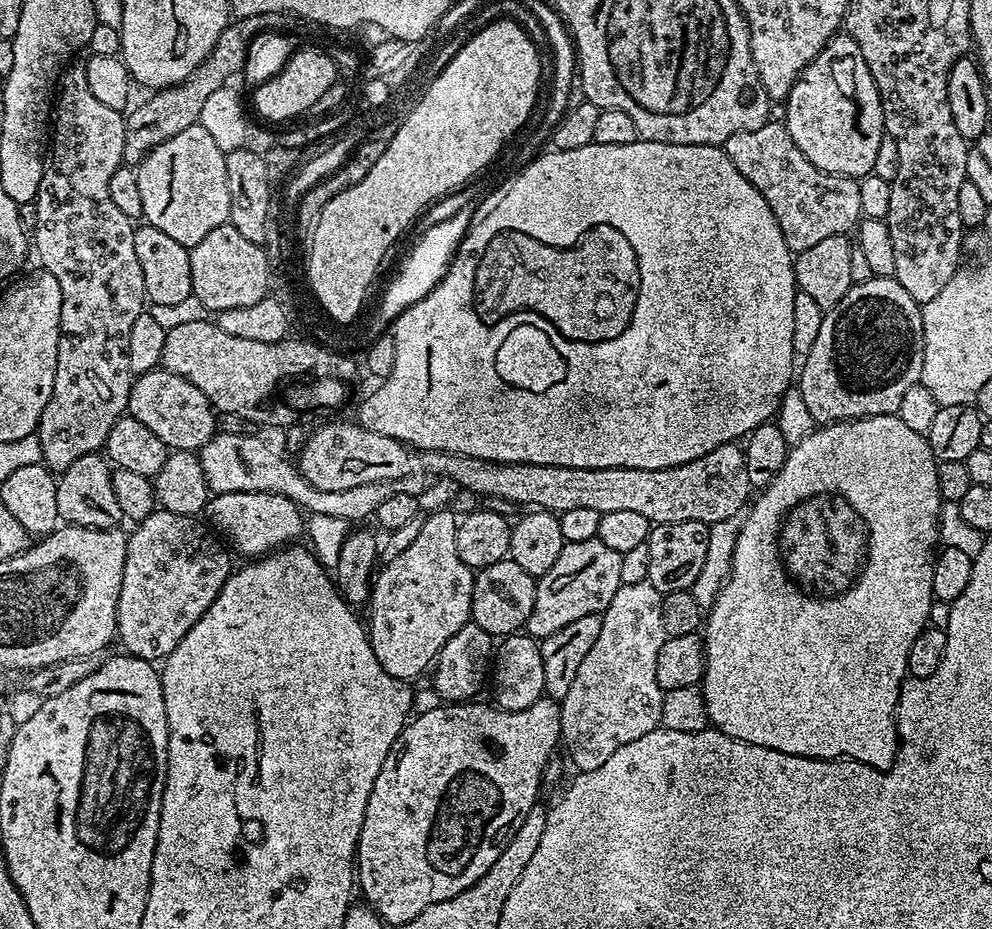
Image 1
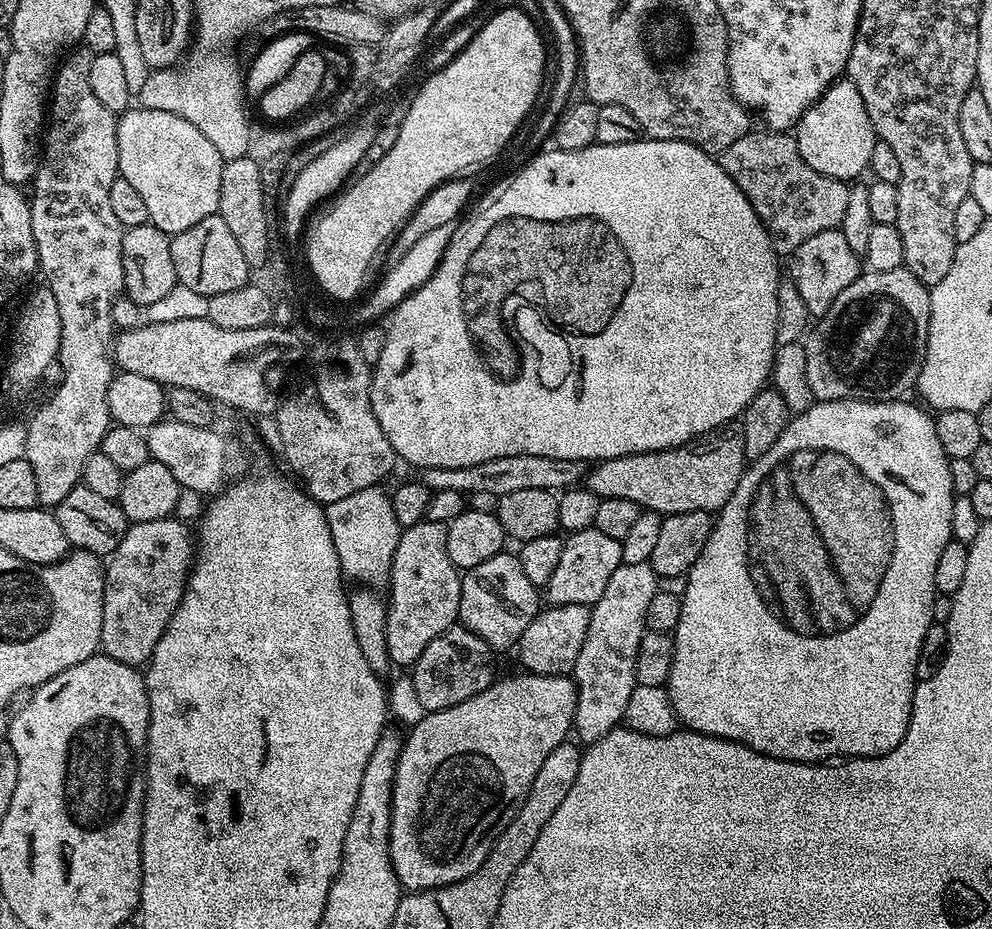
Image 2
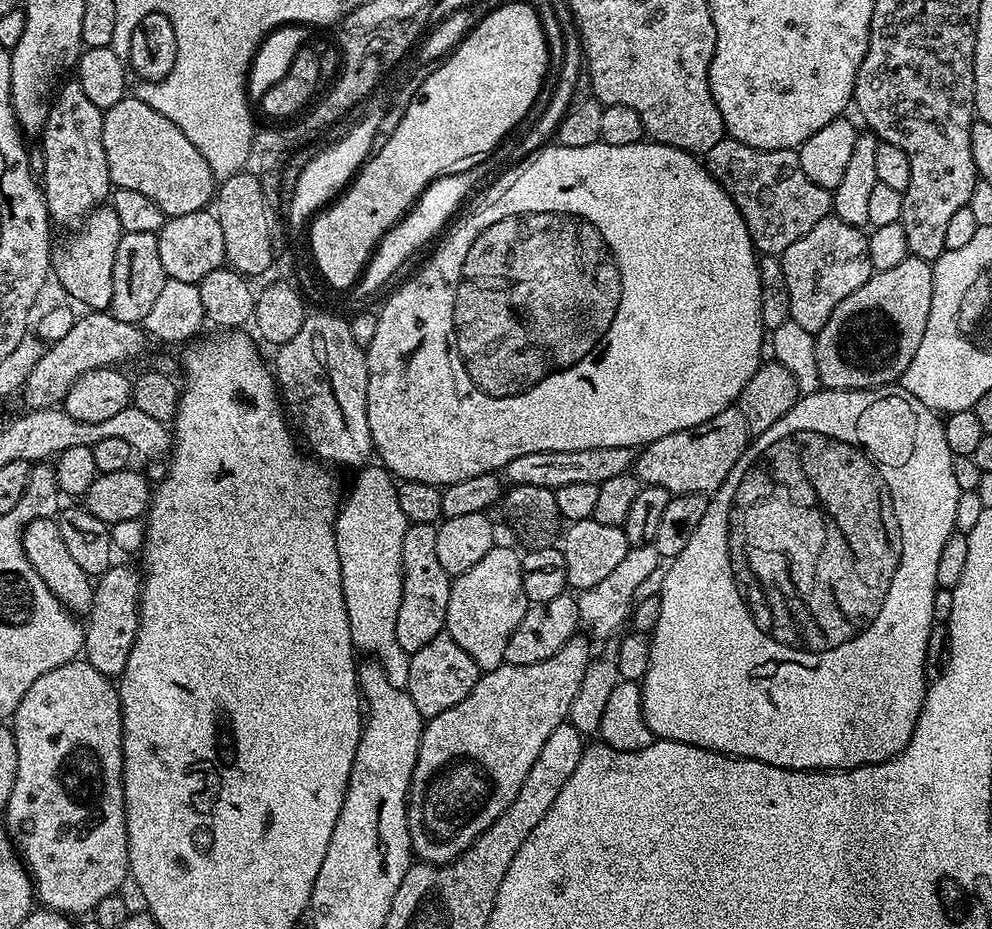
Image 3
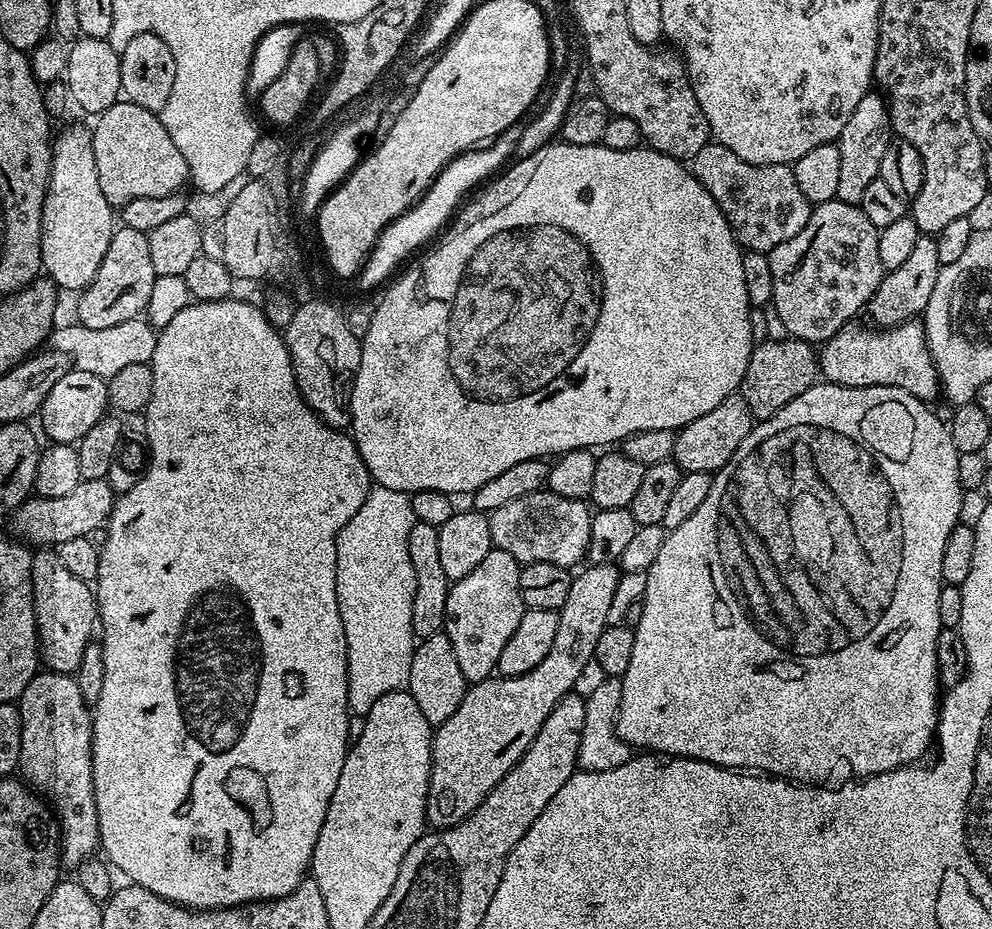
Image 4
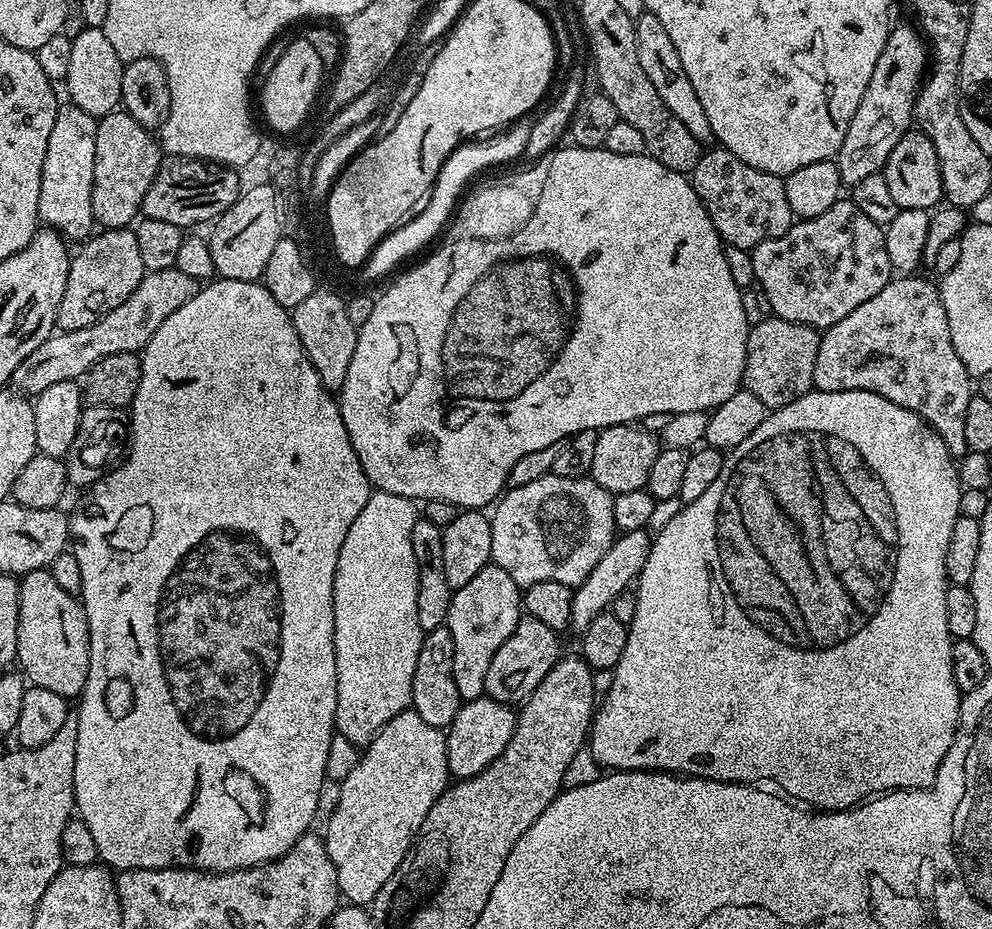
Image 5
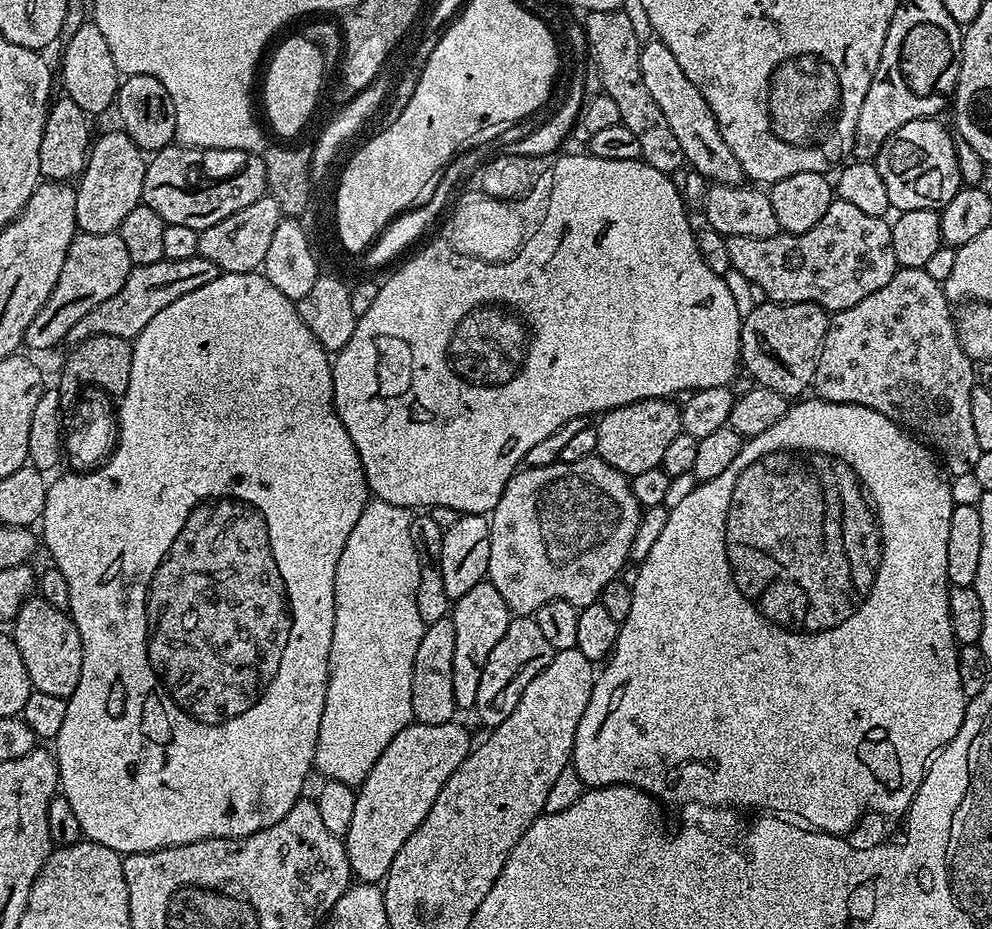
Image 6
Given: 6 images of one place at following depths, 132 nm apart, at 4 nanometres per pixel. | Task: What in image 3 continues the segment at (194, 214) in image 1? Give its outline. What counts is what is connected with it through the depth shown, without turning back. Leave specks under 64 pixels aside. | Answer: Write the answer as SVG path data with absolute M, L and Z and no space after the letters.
M125 95L124 99L110 106L104 112L102 122L102 146L106 150L106 166L108 179L115 187L126 190L138 190L138 194L146 194L150 202L154 202L164 211L165 217L194 214L207 209L214 196L214 177L206 166L206 158L194 150L194 142L170 122L170 118L162 118L158 110L146 106L135 95Z

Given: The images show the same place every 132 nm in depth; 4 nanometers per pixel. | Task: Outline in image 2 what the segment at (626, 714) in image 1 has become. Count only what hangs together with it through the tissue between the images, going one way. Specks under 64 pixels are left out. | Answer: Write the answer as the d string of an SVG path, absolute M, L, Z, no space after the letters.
M622 562L610 576L606 590L602 590L602 598L591 605L590 630L586 630L586 642L582 642L578 662L571 671L576 682L574 732L580 735L581 745L601 740L624 719L626 702L630 702L630 694L637 685L634 662L638 643L647 631L646 609L659 591L659 579L650 562Z

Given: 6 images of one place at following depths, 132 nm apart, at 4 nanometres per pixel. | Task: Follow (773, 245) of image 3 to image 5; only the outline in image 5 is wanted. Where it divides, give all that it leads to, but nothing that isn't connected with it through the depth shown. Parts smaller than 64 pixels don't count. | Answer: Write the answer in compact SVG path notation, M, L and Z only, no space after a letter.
M719 146L701 151L698 166L690 174L692 189L706 206L718 230L720 239L727 246L749 250L757 248L770 238L778 238L792 228L794 217L790 202L786 202L786 186L781 177L754 170L746 166L733 152Z

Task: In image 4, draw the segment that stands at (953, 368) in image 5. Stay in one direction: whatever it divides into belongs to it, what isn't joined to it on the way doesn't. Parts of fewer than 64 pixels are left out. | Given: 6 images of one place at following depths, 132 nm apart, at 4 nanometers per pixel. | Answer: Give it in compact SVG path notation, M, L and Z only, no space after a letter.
M919 319L905 320L893 328L867 327L853 322L824 341L818 352L818 372L827 383L851 388L894 386L925 402L932 402L936 395L941 395L940 375L932 361L924 326Z

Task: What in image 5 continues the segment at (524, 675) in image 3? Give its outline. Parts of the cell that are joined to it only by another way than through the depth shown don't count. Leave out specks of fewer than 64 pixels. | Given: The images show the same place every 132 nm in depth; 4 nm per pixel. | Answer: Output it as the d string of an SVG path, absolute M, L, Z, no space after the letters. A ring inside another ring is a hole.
M630 530L617 535L612 541L610 550L602 554L598 566L594 566L594 570L590 570L588 577L581 584L576 585L573 591L571 631L576 631L576 634L584 633L600 612L611 609L614 598L618 598L618 594L629 591L635 585L641 570L646 566L652 541L653 537L645 530ZM485 695L461 703L454 722L446 730L449 773L456 778L467 778L486 770L486 766L490 766L490 762L494 762L512 741L516 718L517 713L509 705L494 702Z

